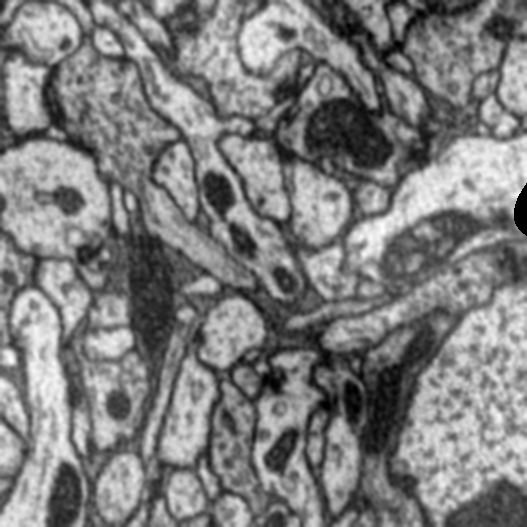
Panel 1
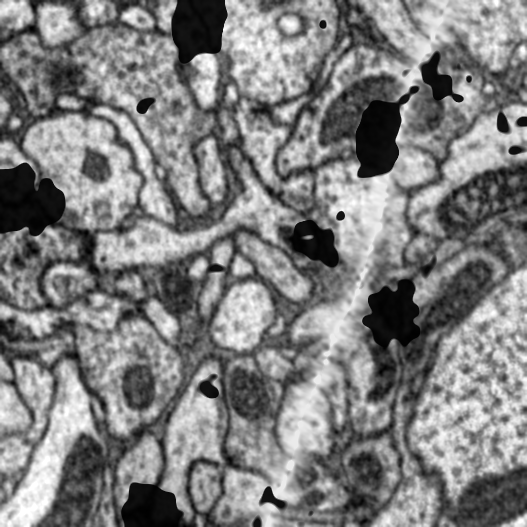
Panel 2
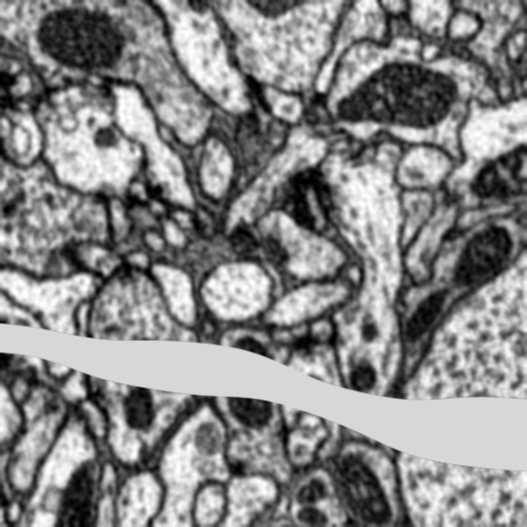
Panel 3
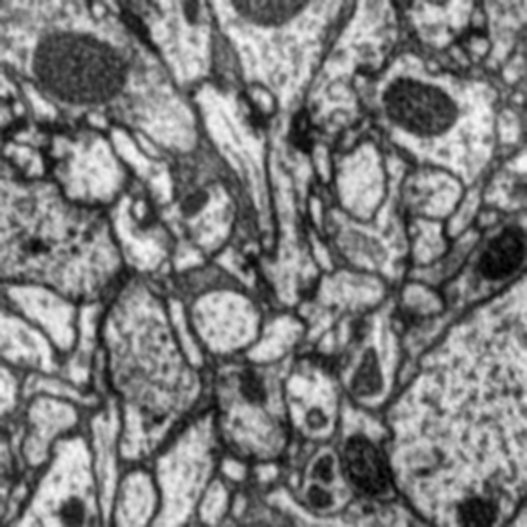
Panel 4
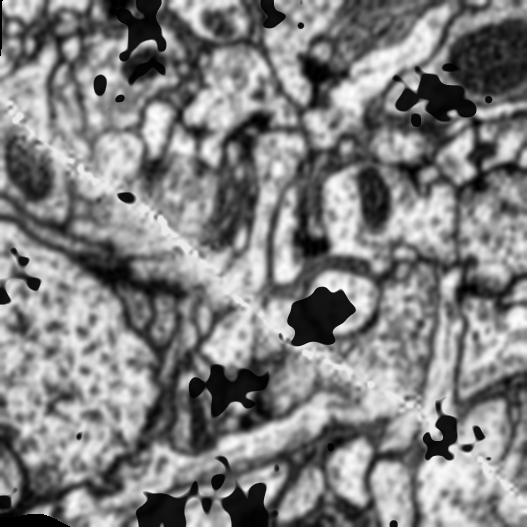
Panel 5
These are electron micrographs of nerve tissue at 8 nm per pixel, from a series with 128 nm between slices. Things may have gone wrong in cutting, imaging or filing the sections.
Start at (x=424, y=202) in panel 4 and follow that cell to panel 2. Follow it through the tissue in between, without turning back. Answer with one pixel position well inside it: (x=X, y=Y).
(x=418, y=169)

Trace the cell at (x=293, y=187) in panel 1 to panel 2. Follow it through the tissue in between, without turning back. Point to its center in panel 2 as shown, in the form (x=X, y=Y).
(x=353, y=200)

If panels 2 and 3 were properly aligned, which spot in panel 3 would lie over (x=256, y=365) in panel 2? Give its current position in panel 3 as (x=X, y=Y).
(x=262, y=332)

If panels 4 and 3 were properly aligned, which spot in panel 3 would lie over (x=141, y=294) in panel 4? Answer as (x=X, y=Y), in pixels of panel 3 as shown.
(x=143, y=271)

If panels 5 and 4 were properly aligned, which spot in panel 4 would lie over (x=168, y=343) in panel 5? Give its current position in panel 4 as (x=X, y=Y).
(x=365, y=394)

